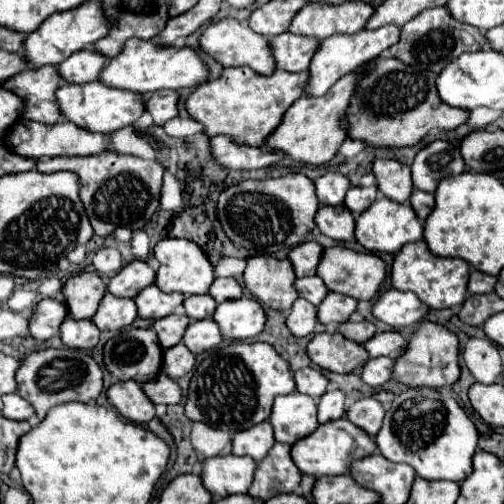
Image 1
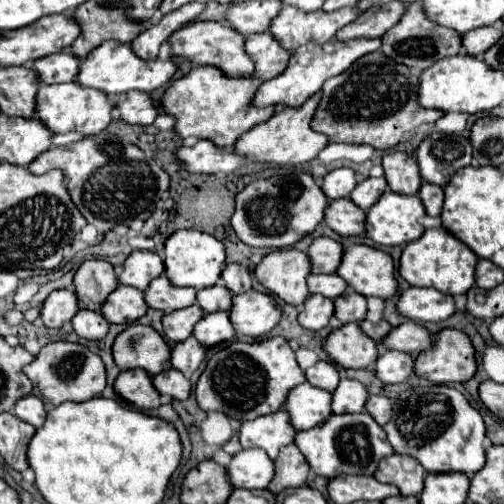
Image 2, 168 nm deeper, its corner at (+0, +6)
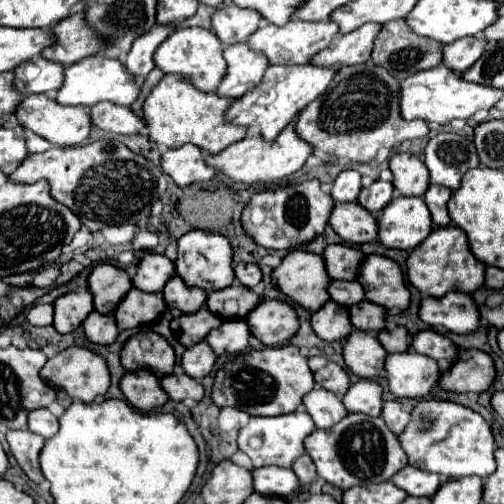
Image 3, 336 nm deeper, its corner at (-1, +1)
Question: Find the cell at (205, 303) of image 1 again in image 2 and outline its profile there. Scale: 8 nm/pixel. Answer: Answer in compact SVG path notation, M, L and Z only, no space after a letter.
M214 285L214 287L208 287L208 289L200 289L198 295L196 295L196 301L206 313L230 311L232 293L224 285Z

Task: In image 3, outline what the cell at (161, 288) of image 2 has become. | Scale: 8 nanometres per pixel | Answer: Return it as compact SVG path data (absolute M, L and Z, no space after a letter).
M173 276L163 290L163 300L169 310L179 310L181 314L193 314L205 304L207 292L197 288L187 288L179 276Z

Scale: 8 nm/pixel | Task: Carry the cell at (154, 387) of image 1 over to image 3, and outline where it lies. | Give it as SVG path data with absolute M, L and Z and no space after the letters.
M179 374L179 376L163 376L161 378L161 388L167 392L167 396L175 402L181 402L183 398L191 398L195 402L199 402L203 398L203 386L189 378L187 374Z

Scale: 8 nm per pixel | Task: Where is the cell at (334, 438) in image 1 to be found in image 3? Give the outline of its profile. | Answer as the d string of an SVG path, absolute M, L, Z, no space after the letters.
M347 414L329 430L315 430L305 438L305 452L315 462L321 478L343 490L357 484L387 482L395 472L407 466L407 456L401 450L397 436L381 418L367 414Z

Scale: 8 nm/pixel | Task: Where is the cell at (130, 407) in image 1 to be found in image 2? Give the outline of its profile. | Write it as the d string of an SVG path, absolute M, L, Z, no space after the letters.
M144 369L122 371L116 377L114 389L124 401L132 403L140 411L160 407L160 393L156 391L152 377Z

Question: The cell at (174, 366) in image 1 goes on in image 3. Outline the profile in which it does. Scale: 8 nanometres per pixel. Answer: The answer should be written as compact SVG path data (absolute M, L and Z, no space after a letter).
M197 342L197 346L187 348L181 358L181 366L185 374L195 378L197 382L213 370L213 364L215 364L215 354L205 342Z

